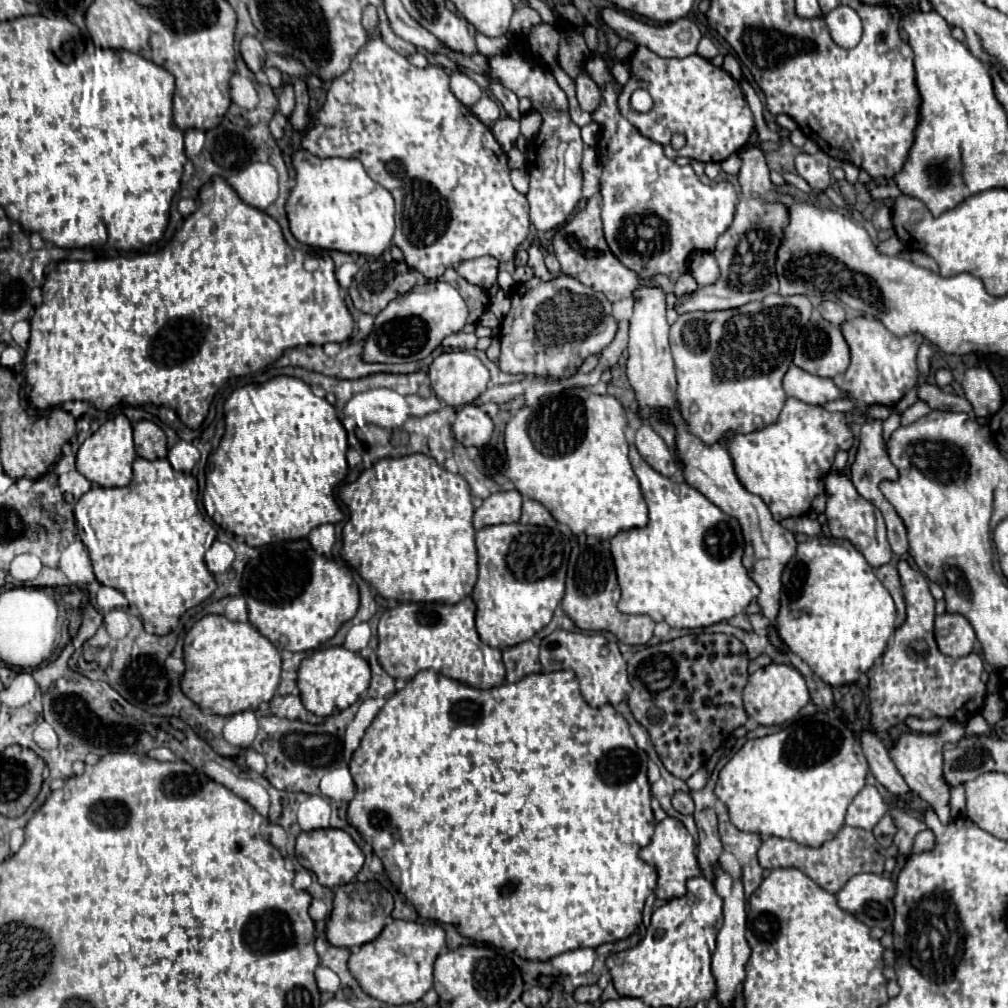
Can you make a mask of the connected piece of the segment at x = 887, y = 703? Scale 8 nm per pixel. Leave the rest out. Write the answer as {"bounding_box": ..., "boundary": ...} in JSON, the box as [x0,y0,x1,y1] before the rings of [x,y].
{"bounding_box":[868,561,986,733],"boundary":[[[906,561],[898,563],[906,601],[906,621],[888,641],[884,655],[868,671],[870,679],[870,731],[882,733],[914,715],[920,719],[944,717],[966,723],[978,715],[986,701],[986,685],[980,681],[982,659],[976,653],[966,657],[948,657],[940,653],[934,641],[934,597],[928,589],[928,579],[912,569]]]}

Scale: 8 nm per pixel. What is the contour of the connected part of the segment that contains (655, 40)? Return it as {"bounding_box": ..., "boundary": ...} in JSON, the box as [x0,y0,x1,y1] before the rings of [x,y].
{"bounding_box":[600,9,702,57],"boundary":[[[602,9],[600,15],[602,15],[604,23],[608,27],[612,27],[622,39],[634,41],[636,45],[644,45],[660,57],[688,57],[688,55],[694,55],[696,53],[696,43],[700,43],[700,39],[702,39],[700,29],[690,19],[678,19],[674,23],[666,23],[666,25],[648,25],[648,23],[632,19],[630,15],[626,15],[622,11],[616,11],[616,9]]]}

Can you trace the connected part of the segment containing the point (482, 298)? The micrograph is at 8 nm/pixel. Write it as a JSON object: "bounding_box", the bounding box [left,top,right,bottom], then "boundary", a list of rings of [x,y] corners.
{"bounding_box":[442,269,490,323],"boundary":[[[448,269],[444,275],[442,275],[442,281],[450,283],[454,289],[458,289],[458,293],[462,295],[462,299],[466,301],[468,309],[470,309],[470,317],[468,321],[470,323],[476,323],[478,317],[488,309],[490,305],[490,299],[488,299],[488,293],[484,289],[480,289],[478,285],[472,285],[468,283],[464,277],[460,277],[454,269]]]}

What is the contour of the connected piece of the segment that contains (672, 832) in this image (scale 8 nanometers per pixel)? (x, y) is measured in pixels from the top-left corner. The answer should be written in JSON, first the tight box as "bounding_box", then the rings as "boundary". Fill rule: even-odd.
{"bounding_box":[640,817,698,901],"boundary":[[[666,817],[664,821],[660,821],[656,825],[656,833],[654,833],[650,845],[646,845],[640,851],[640,857],[648,865],[652,865],[652,861],[654,861],[656,871],[658,871],[656,897],[664,899],[664,901],[670,901],[674,897],[684,897],[686,895],[686,881],[698,873],[698,861],[694,855],[694,839],[686,831],[686,827],[674,817]]]}

